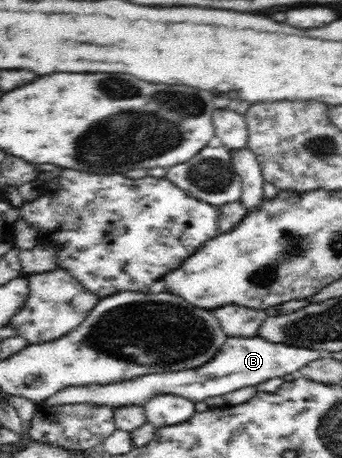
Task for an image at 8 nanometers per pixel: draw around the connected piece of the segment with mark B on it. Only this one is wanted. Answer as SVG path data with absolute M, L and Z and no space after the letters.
M231 336L225 340L214 358L199 368L165 374L150 374L138 377L132 382L66 388L66 390L60 390L52 398L43 401L42 404L45 406L60 406L62 404L96 403L116 408L126 405L143 405L152 396L162 393L183 396L193 403L202 402L206 398L224 396L228 392L248 388L248 386L256 386L260 382L266 382L273 378L282 379L288 374L294 375L303 366L313 360L322 358L325 354L324 351L272 344L258 336L242 338Z

